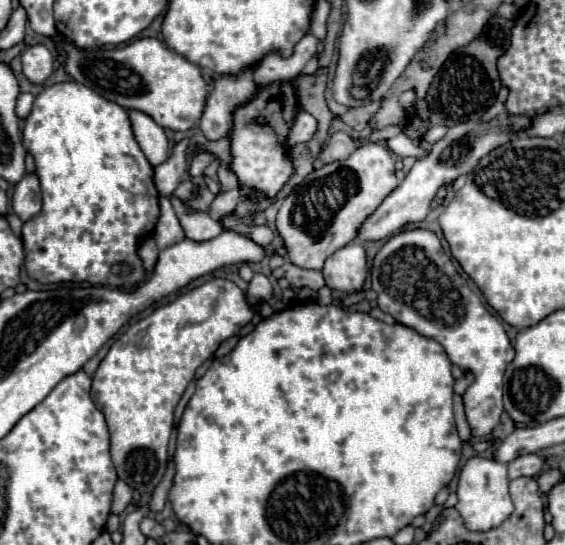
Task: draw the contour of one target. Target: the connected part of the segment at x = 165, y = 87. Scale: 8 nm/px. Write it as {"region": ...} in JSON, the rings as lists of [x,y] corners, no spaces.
{"region":[[[56,34],[54,40],[60,40],[66,46],[68,56],[64,64],[72,80],[86,84],[88,88],[120,104],[122,108],[146,112],[162,128],[186,132],[198,124],[206,106],[210,86],[202,78],[196,64],[166,48],[160,40],[140,38],[124,48],[114,50],[80,50],[74,44],[66,42],[60,34]]]}

